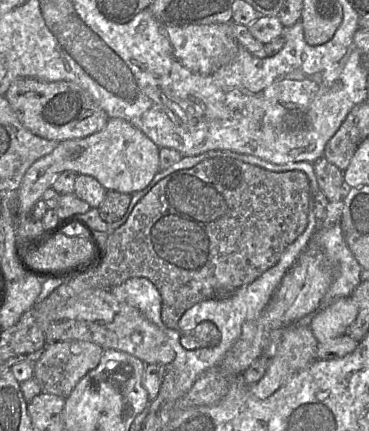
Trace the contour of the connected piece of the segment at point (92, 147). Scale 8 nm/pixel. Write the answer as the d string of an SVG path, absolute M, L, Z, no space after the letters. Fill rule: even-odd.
M109 118L104 129L85 138L61 141L50 154L35 161L25 173L18 189L17 217L32 215L35 203L52 186L54 178L64 171L91 176L107 191L132 195L148 187L159 171L159 147L140 129L121 118Z

